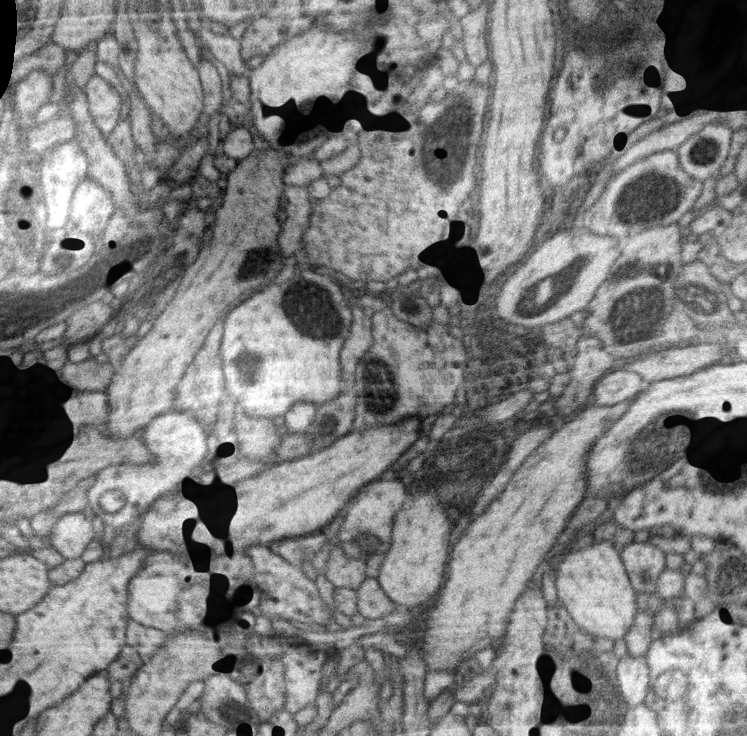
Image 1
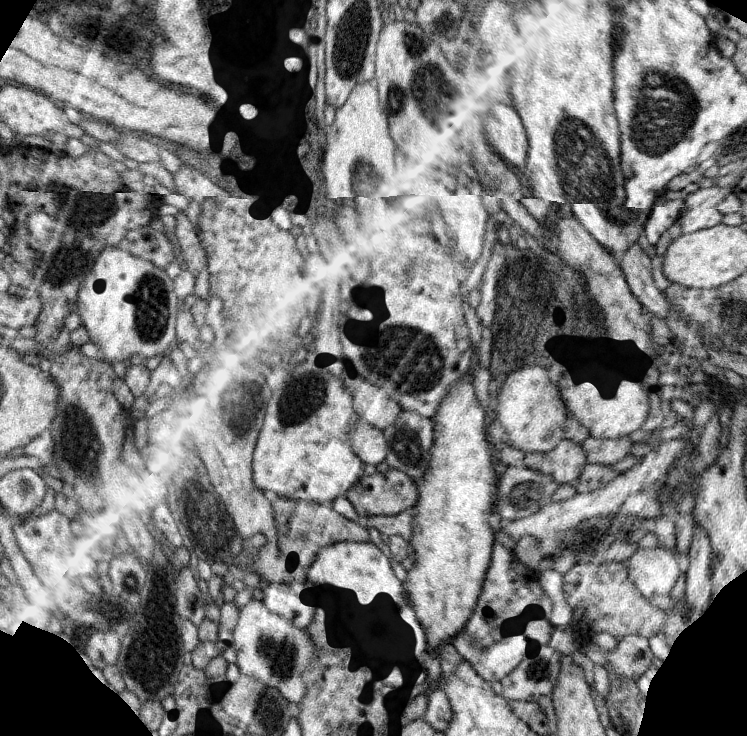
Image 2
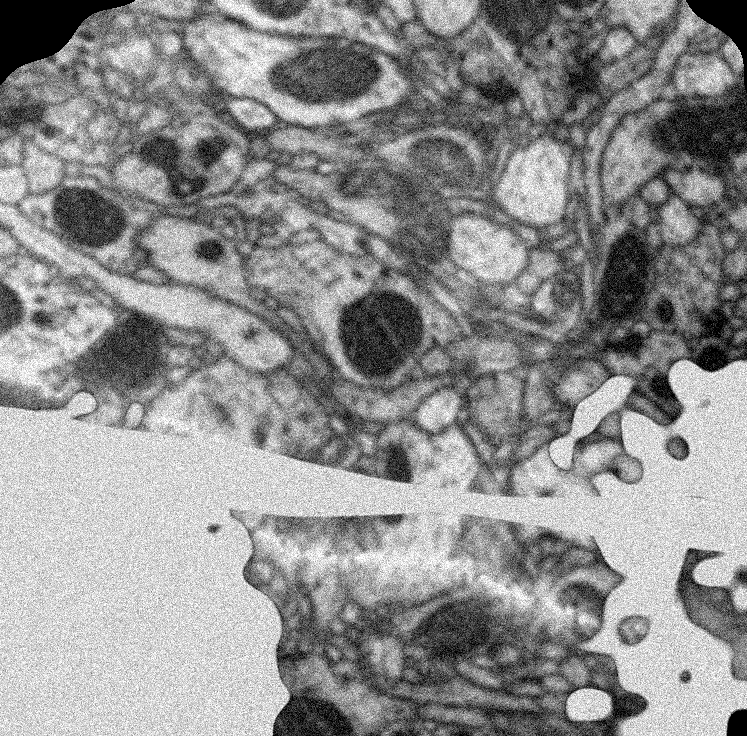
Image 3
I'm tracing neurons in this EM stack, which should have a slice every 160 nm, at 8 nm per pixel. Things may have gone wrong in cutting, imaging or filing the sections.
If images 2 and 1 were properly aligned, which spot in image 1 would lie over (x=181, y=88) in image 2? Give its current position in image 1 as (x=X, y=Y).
(x=549, y=52)

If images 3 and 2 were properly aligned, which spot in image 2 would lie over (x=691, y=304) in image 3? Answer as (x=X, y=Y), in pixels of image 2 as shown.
(x=595, y=616)

